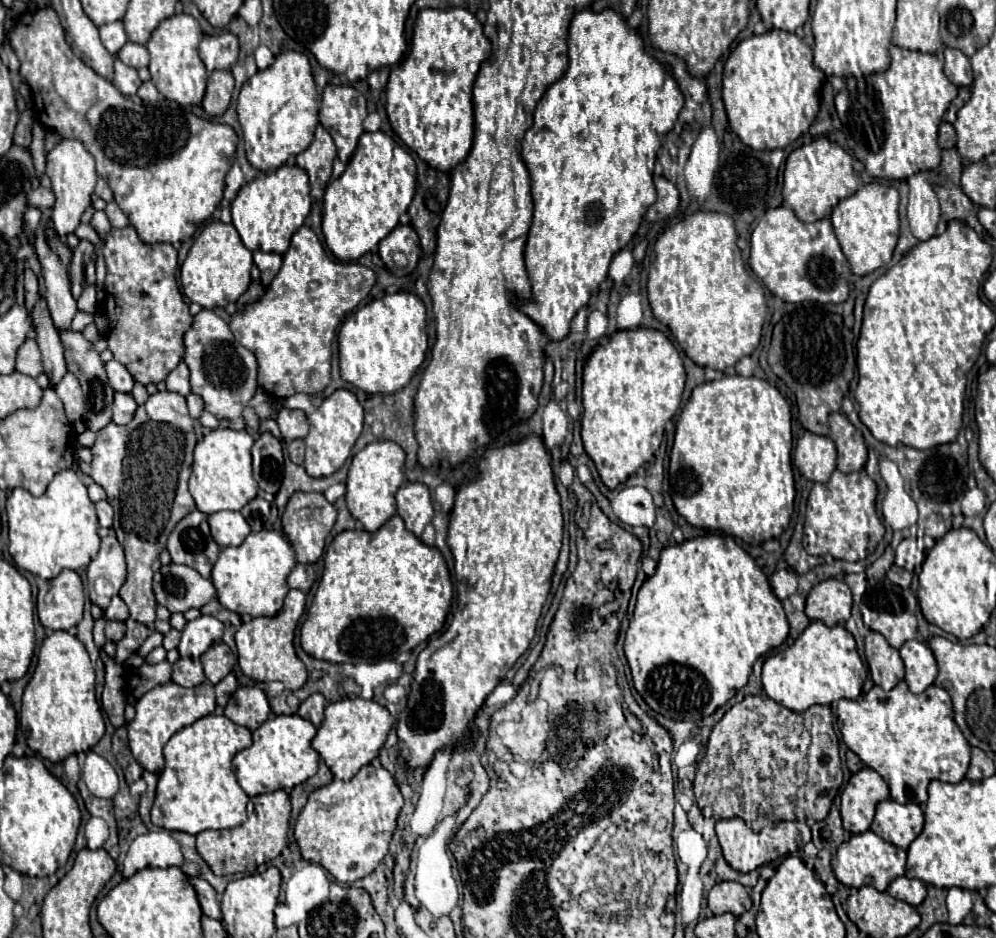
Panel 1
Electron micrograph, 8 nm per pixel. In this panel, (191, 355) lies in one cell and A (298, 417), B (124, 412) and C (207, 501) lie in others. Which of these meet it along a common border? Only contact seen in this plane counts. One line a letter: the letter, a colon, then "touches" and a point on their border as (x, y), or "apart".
A: apart
B: apart
C: touches (237, 429)

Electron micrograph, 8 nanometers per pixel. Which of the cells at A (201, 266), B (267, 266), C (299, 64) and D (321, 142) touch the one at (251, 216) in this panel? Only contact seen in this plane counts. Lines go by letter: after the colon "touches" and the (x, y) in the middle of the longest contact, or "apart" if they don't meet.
A: touches (240, 238)
B: touches (268, 252)
C: touches (274, 169)
D: touches (308, 180)

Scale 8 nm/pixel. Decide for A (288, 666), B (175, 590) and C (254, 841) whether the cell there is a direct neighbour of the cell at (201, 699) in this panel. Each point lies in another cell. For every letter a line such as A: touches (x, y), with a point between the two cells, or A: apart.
A: apart
B: apart
C: apart

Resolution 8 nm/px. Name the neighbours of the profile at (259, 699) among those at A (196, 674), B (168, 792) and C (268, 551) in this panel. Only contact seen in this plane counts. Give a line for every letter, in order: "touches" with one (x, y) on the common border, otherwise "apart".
A: apart
B: touches (236, 723)
C: apart

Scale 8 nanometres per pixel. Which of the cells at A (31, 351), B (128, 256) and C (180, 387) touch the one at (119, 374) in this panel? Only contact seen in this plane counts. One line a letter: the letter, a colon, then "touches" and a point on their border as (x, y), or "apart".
A: apart
B: touches (126, 369)
C: apart

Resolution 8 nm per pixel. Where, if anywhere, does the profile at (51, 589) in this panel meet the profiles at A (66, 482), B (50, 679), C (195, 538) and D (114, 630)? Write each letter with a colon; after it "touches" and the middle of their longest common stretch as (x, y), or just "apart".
A: touches (60, 572)
B: touches (60, 629)
C: apart
D: apart

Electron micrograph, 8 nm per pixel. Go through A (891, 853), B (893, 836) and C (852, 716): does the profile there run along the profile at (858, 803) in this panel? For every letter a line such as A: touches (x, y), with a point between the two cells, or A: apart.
A: touches (859, 832)
B: touches (875, 811)
C: touches (881, 777)

